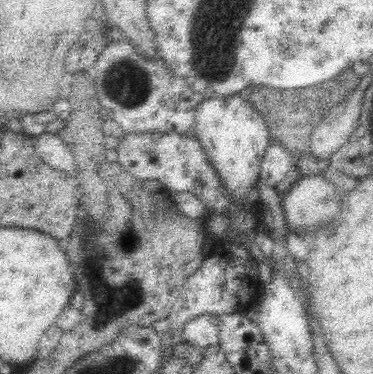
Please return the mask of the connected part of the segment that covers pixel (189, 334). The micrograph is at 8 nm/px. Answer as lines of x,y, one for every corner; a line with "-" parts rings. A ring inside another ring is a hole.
198,315
187,320
181,333
182,340
202,349
219,344
219,328
215,315

